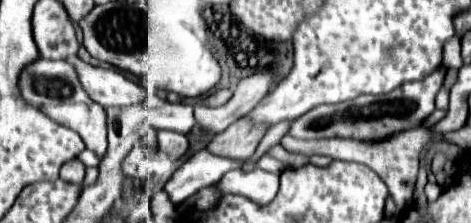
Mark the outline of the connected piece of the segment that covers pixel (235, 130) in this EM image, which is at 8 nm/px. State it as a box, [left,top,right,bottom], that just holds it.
[207,117,269,161]

